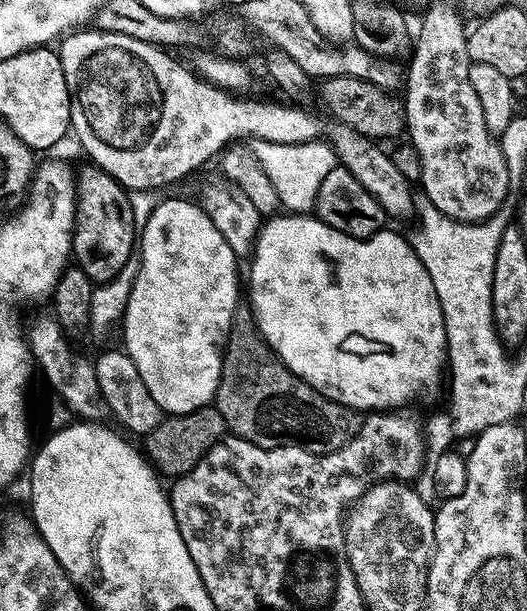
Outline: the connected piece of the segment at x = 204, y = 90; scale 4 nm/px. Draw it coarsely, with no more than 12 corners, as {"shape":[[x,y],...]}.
{"shape":[[76,29],[73,135],[131,193],[245,135],[314,143],[302,106],[225,94],[164,48]]}

